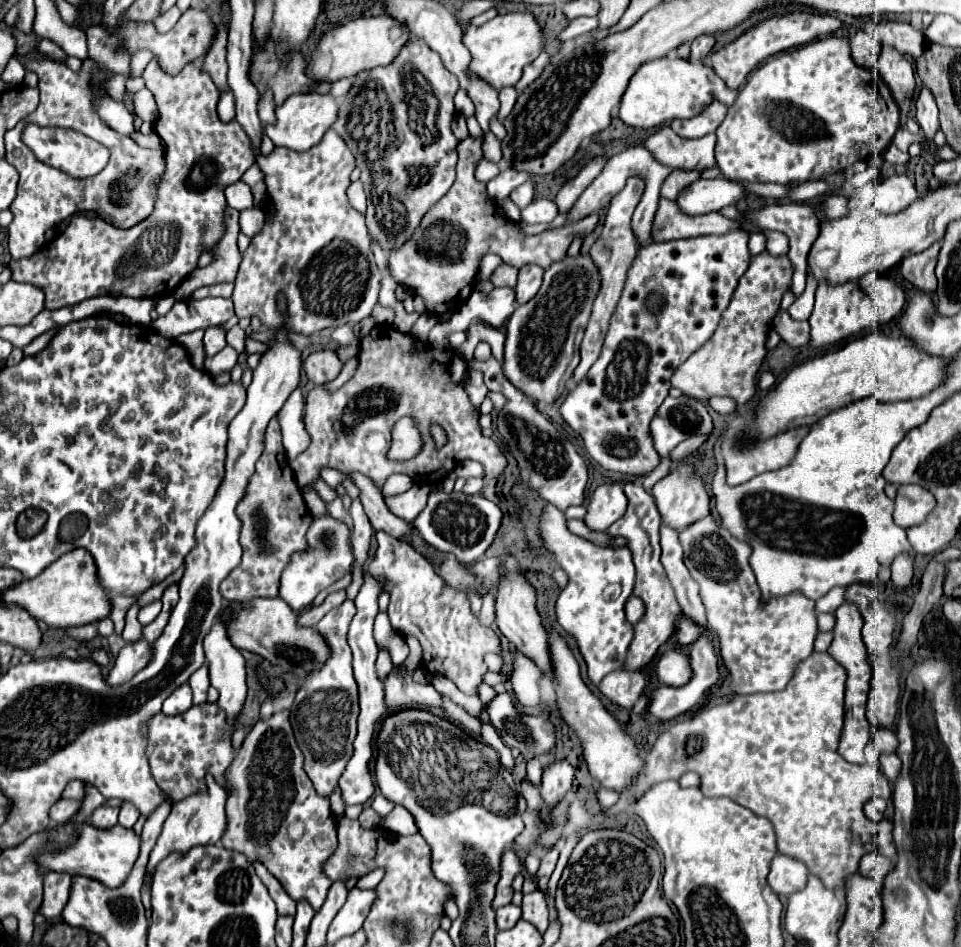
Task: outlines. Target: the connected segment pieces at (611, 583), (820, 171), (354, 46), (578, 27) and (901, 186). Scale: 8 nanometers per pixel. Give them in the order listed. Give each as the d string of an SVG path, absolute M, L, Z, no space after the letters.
M549 503L541 517L539 531L559 567L569 575L569 585L557 599L557 621L577 639L587 663L587 675L591 683L599 685L605 675L625 667L627 649L633 641L633 625L625 619L625 603L635 587L633 555L627 547L599 547L589 539L571 533L565 515Z
M823 37L771 57L749 77L735 105L729 107L725 121L715 131L715 159L723 177L749 183L799 185L845 173L853 163L869 161L889 149L899 129L899 105L877 73L855 65L849 47L847 37Z
M377 15L349 21L321 37L319 47L313 51L309 59L307 75L311 75L311 79L315 81L329 81L329 83L343 77L355 77L363 71L393 63L399 51L407 45L407 41L409 41L409 29L395 17Z
M577 17L573 21L569 21L569 25L559 33L559 41L565 43L577 35L583 35L583 33L589 33L597 27L597 17Z
M893 175L877 183L877 209L883 213L899 213L917 199L913 181L907 175Z

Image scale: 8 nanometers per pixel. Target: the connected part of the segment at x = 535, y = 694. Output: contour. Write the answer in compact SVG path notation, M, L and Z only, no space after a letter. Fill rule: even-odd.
M509 645L511 657L513 657L513 669L509 673L509 681L513 685L517 703L523 707L539 707L541 705L541 685L543 671L531 661L531 657L517 651L513 645Z

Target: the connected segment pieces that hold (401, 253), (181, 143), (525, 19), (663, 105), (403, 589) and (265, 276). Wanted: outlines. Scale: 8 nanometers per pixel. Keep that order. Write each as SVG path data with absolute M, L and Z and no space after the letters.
M467 137L463 141L459 141L457 145L457 153L459 153L459 163L457 163L457 179L451 185L451 189L447 191L447 195L443 197L443 201L439 201L435 207L431 207L425 217L421 219L415 237L411 237L409 241L405 241L401 247L393 249L389 253L389 273L391 277L399 283L405 285L413 295L419 295L424 302L427 312L441 316L449 311L455 311L463 305L463 301L469 299L473 287L471 281L475 283L475 275L479 271L479 261L483 259L483 255L487 253L495 253L503 259L503 263L513 265L515 269L521 269L523 265L539 265L543 269L547 269L553 263L553 253L551 253L551 245L547 235L525 235L519 225L511 219L505 219L499 209L495 211L495 205L489 201L485 185L479 183L475 179L475 169L477 163L483 159L483 137Z
M151 61L143 73L147 89L153 93L159 117L155 121L155 133L165 143L165 171L157 181L157 201L153 213L137 223L131 229L113 227L101 217L85 217L75 215L65 231L47 243L43 249L33 253L31 257L11 259L11 279L27 281L45 291L47 309L61 309L67 305L77 305L91 297L111 295L111 297L165 297L173 295L175 289L189 277L191 271L197 269L199 255L205 249L217 247L219 239L225 235L225 209L227 201L223 189L241 179L241 175L255 163L253 147L249 135L237 121L221 121L217 115L217 99L219 89L215 87L209 73L205 73L199 65L187 65L183 73L169 77L165 75L155 61Z
M521 11L497 15L481 27L471 25L463 35L463 43L467 45L473 57L469 65L471 73L483 77L487 83L495 85L495 89L501 89L515 85L521 79L523 67L539 57L539 53L547 45L547 39L543 35L543 25L539 23L539 19L529 11Z
M671 55L643 63L631 77L629 87L621 99L619 117L631 127L651 129L673 119L691 119L703 113L715 99L731 99L731 91L717 77L713 67L693 63L687 59L673 59Z
M377 531L377 551L373 561L367 567L369 575L379 579L383 589L391 595L389 601L389 619L391 625L401 633L401 635L415 635L423 647L423 663L425 669L431 675L445 675L447 679L451 679L463 693L467 695L475 695L477 693L477 685L483 681L483 675L487 671L487 665L483 663L483 655L485 653L499 653L499 637L483 627L479 623L479 619L471 613L467 595L451 589L451 585L447 585L443 581L441 575L435 573L435 569L429 565L427 559L423 559L415 549L411 549L409 543L403 543L383 531Z
M329 129L329 131L325 133L325 137L321 139L321 143L315 145L315 149L309 149L309 151L305 151L305 153L297 153L297 151L287 149L287 147L275 147L273 153L269 153L269 155L257 155L257 165L259 165L261 171L265 173L267 191L269 191L269 197L275 201L277 213L275 213L275 217L273 217L273 223L265 223L263 231L261 231L257 237L251 239L249 249L243 253L243 261L241 261L241 265L239 265L239 273L237 273L237 279L235 279L235 291L233 291L233 297L231 297L233 303L235 303L235 313L237 313L237 317L253 317L253 315L257 315L257 317L261 319L261 323L267 325L267 327L277 327L277 325L281 325L281 323L283 323L283 317L279 315L277 303L275 303L275 295L277 295L279 291L285 293L287 303L289 303L289 319L287 319L285 323L289 325L291 331L297 331L297 333L313 335L313 333L317 333L317 331L321 331L321 329L325 329L325 327L335 329L335 327L339 327L339 325L359 323L359 321L363 321L365 317L369 317L373 305L377 303L381 273L379 273L379 267L377 267L375 261L373 261L371 239L369 239L369 233L367 233L365 215L359 213L359 211L355 211L355 209L349 205L347 195L345 195L347 187L351 185L349 175L351 175L351 171L355 169L355 157L353 157L353 153L347 149L345 141L339 137L337 131Z

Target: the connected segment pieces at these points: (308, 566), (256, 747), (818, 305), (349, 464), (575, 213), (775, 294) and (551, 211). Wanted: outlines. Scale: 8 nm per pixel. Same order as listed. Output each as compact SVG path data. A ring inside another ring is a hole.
M313 515L313 525L307 533L307 541L311 543L311 551L295 553L295 557L291 557L291 565L283 571L279 585L279 597L287 601L287 605L291 605L291 609L295 611L301 611L307 605L311 605L313 599L319 595L319 591L327 589L331 583L343 577L353 563L353 555L349 547L349 529L339 519Z
M287 709L273 713L269 719L259 719L253 725L227 777L233 793L227 801L223 847L239 851L251 861L261 861L295 901L307 899L319 911L333 885L323 867L337 849L337 827L329 801L323 801L315 793L315 787L303 771L303 753L293 737ZM295 821L303 823L299 839L289 837L289 825Z
M827 281L819 283L817 293L815 293L815 307L809 317L809 323L811 323L809 345L835 343L839 339L849 337L863 329L872 328L873 330L880 324L877 309L875 309L871 297L867 297L867 293L863 291L863 287L859 287L857 281L847 281L841 285L829 285Z
M375 325L367 335L361 337L361 349L357 355L357 371L355 375L337 391L327 391L325 387L315 387L307 395L305 403L305 427L311 435L311 445L295 459L291 461L291 469L295 473L295 481L305 487L313 479L319 477L321 467L333 467L343 473L353 473L359 471L367 477L371 477L379 487L387 481L389 475L393 473L405 473L409 475L415 483L439 483L447 477L449 465L459 463L465 459L473 459L483 465L483 481L489 483L491 479L499 477L503 469L507 467L507 459L503 457L501 449L491 437L483 437L481 425L477 423L479 411L473 407L467 391L465 391L465 379L467 379L467 363L465 359L453 351L453 349L437 349L431 345L425 345L421 351L415 351L415 339L407 333L397 331L393 325ZM401 417L415 417L419 421L419 429L423 433L423 453L419 457L405 461L405 463L393 463L387 461L387 445L391 443L391 427L395 425L397 419ZM437 423L445 435L447 443L443 447L437 447L433 437L431 437L431 425Z
M635 145L635 147L621 151L619 155L609 159L609 163L601 171L601 175L597 179L593 179L593 183L581 193L581 197L577 199L577 203L569 211L569 223L575 223L589 213L597 213L597 211L605 209L609 205L609 201L625 187L629 177L641 177L645 181L645 193L643 193L643 203L639 203L633 213L633 229L635 229L635 235L639 237L639 243L649 239L651 229L653 229L653 221L655 221L655 211L657 211L659 199L661 199L661 187L663 187L665 179L671 175L671 171L673 171L671 167L659 163L643 145Z
M763 251L751 257L751 265L739 279L739 285L729 307L723 311L715 333L701 349L697 349L675 369L671 385L703 403L709 403L711 397L731 397L739 405L745 405L757 391L759 367L767 355L767 349L763 349L767 333L771 331L773 319L779 311L783 295L791 285L791 279L793 263L787 255L775 257L769 251Z
M535 199L531 201L531 205L527 205L521 211L521 221L525 221L527 225L537 225L537 223L551 223L557 217L557 205L555 201L549 199Z

